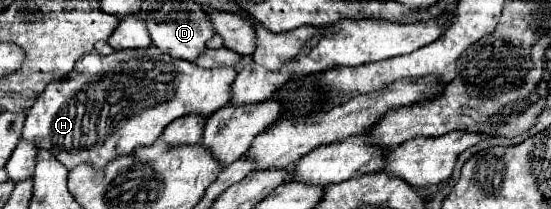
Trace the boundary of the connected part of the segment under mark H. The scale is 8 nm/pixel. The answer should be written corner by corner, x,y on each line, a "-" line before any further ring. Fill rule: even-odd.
153,45
147,49
113,51
111,55
91,51
77,61
73,71
63,81
51,81
37,95
37,101
27,111
23,139
35,141
39,149
49,149
67,169
73,169
83,161
91,161
91,165
103,169
103,165
107,165
113,157
133,153
139,145
151,145
151,141
155,141
171,121
189,113
209,117
225,107
231,101
231,85
235,77
235,67
201,69
189,61
167,57

